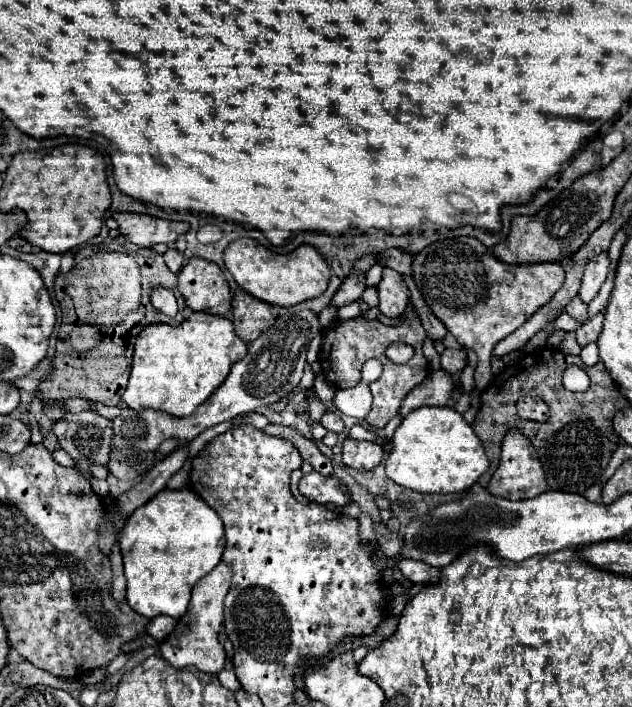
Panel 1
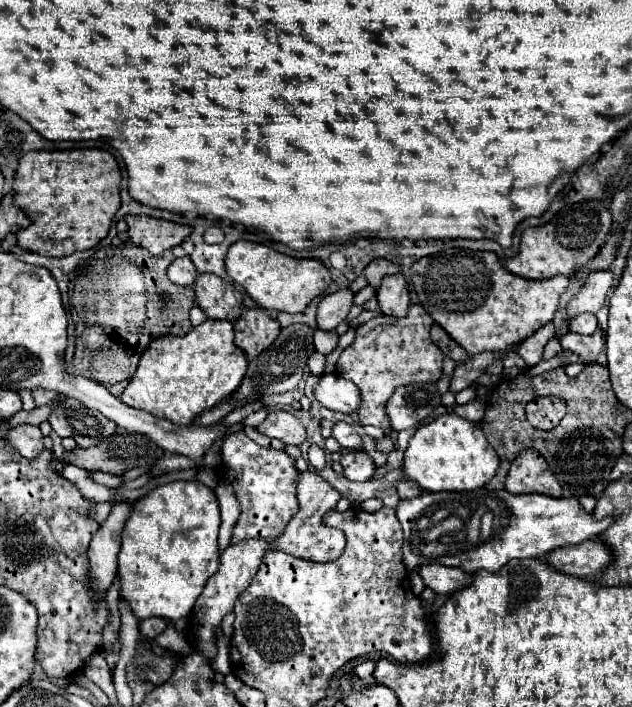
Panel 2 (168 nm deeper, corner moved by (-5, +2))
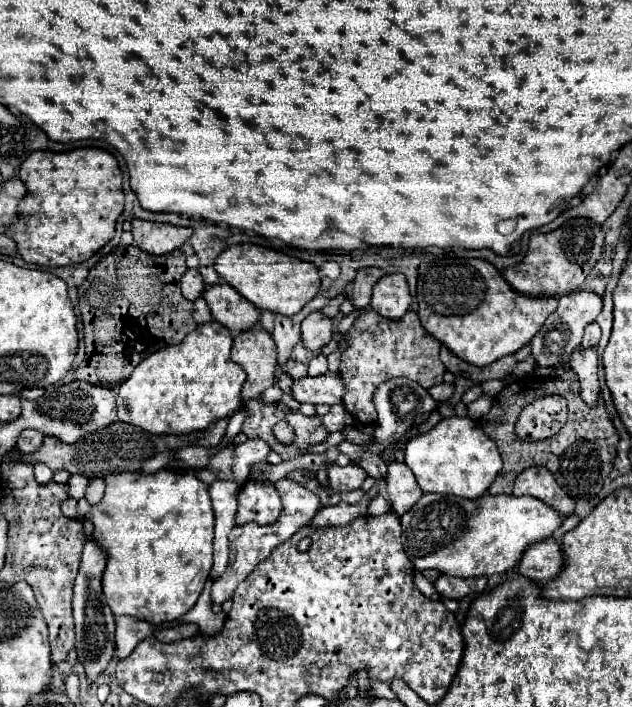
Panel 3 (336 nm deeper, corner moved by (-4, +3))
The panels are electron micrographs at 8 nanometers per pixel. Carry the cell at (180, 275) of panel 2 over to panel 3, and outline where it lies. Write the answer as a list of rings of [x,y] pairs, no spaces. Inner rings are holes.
[[[189,268],[189,270],[187,270],[187,274],[185,274],[183,280],[181,280],[181,292],[183,292],[183,296],[185,296],[187,300],[191,300],[191,302],[195,302],[197,298],[203,296],[205,284],[203,284],[203,278],[199,276],[199,270],[197,270],[197,268]]]

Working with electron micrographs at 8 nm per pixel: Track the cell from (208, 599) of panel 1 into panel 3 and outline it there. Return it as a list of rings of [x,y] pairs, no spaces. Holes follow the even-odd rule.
[[[279,480],[275,484],[275,490],[277,494],[281,496],[281,502],[283,502],[283,510],[281,510],[281,516],[277,518],[277,522],[269,524],[269,526],[259,526],[255,522],[247,522],[243,526],[233,526],[231,532],[229,532],[229,566],[225,570],[225,574],[213,584],[211,588],[211,598],[215,604],[223,604],[225,600],[229,600],[235,592],[235,588],[257,568],[257,564],[261,564],[275,546],[283,544],[285,540],[289,540],[301,526],[305,526],[313,516],[315,512],[319,510],[319,498],[309,492],[307,488],[303,488],[301,484],[293,482],[293,480]]]

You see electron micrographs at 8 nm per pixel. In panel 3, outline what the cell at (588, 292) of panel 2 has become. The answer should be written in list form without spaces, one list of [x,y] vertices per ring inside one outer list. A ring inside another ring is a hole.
[[[573,292],[573,294],[561,296],[559,308],[555,312],[557,316],[549,316],[541,326],[541,330],[535,334],[535,338],[531,340],[531,356],[535,360],[535,366],[547,368],[547,366],[561,364],[563,358],[569,356],[581,344],[585,326],[595,322],[599,312],[601,312],[601,298],[593,292]]]

